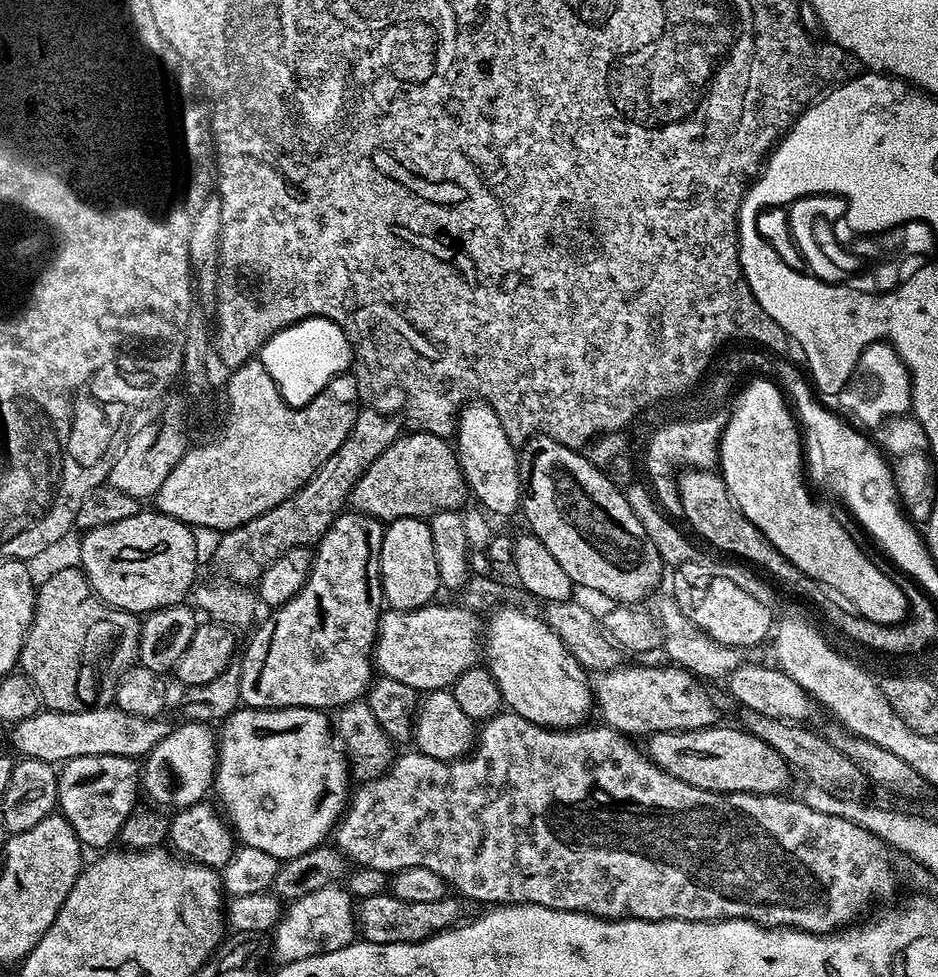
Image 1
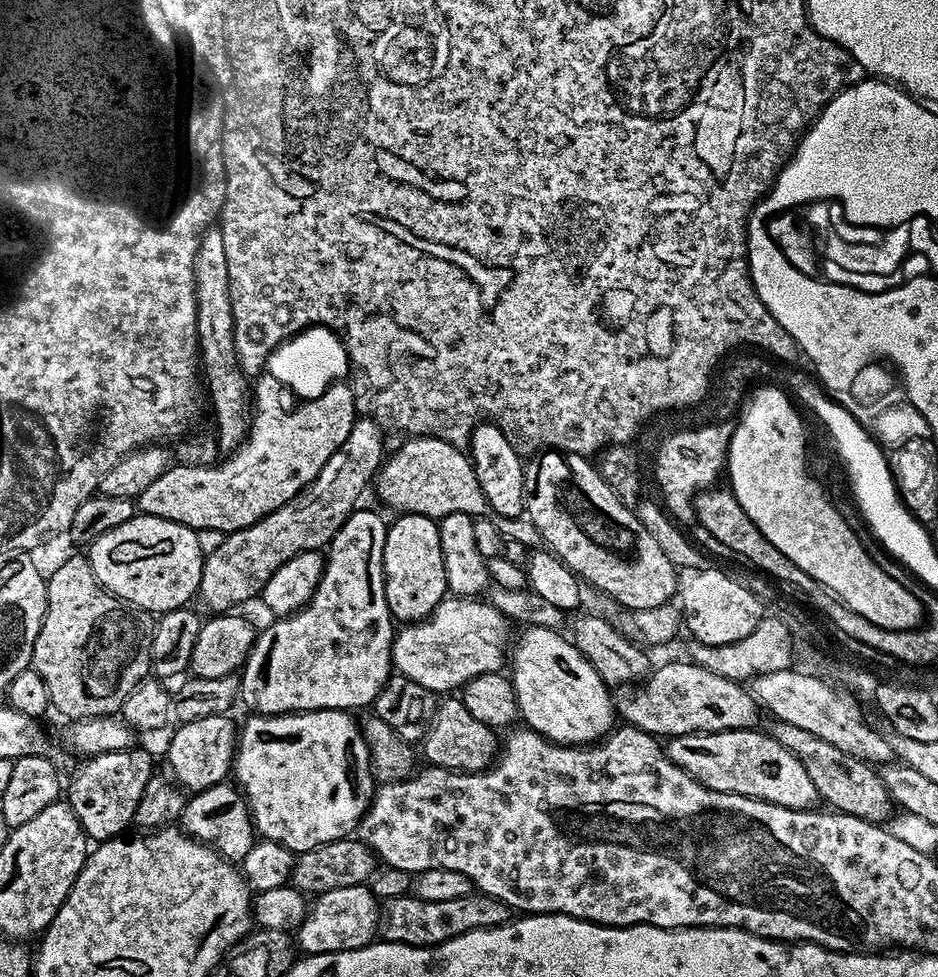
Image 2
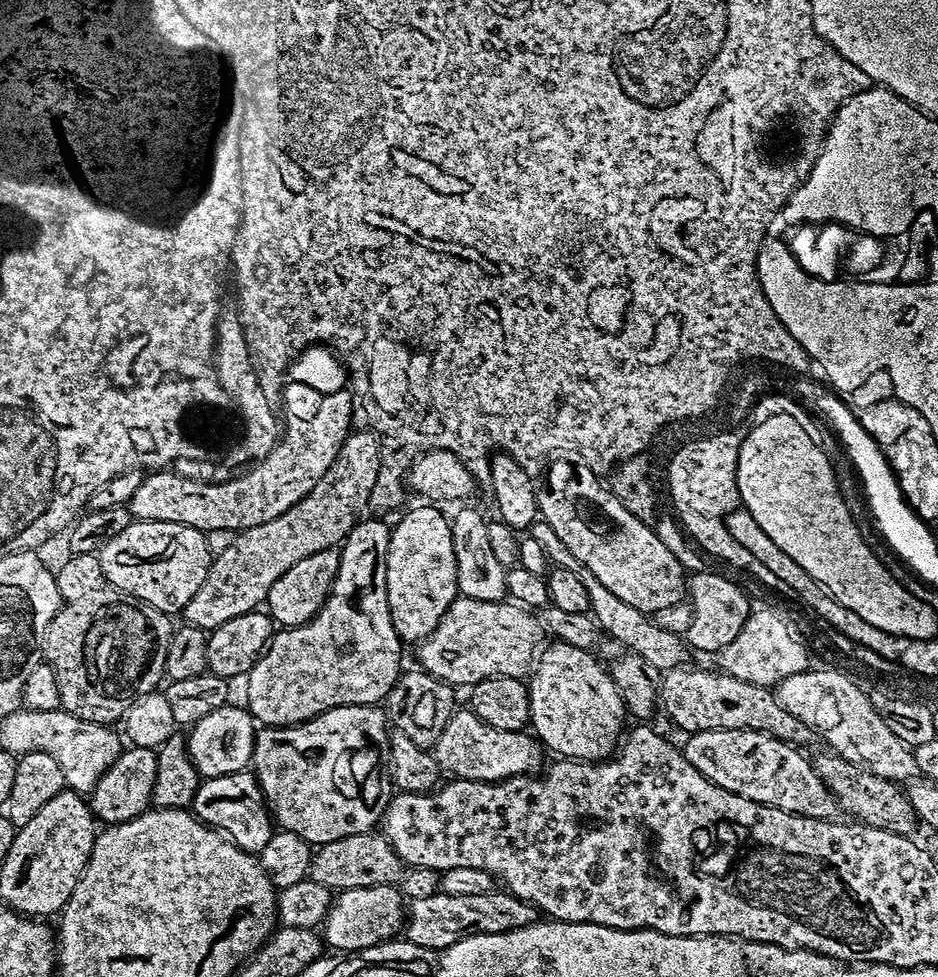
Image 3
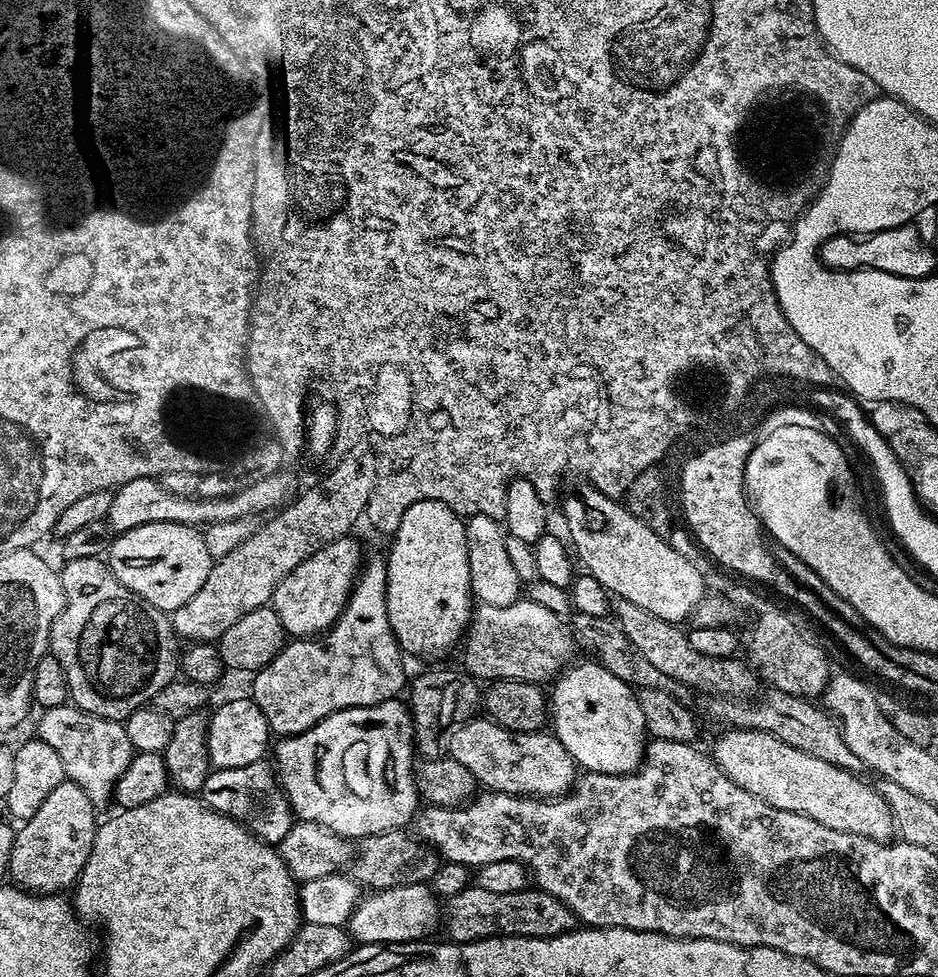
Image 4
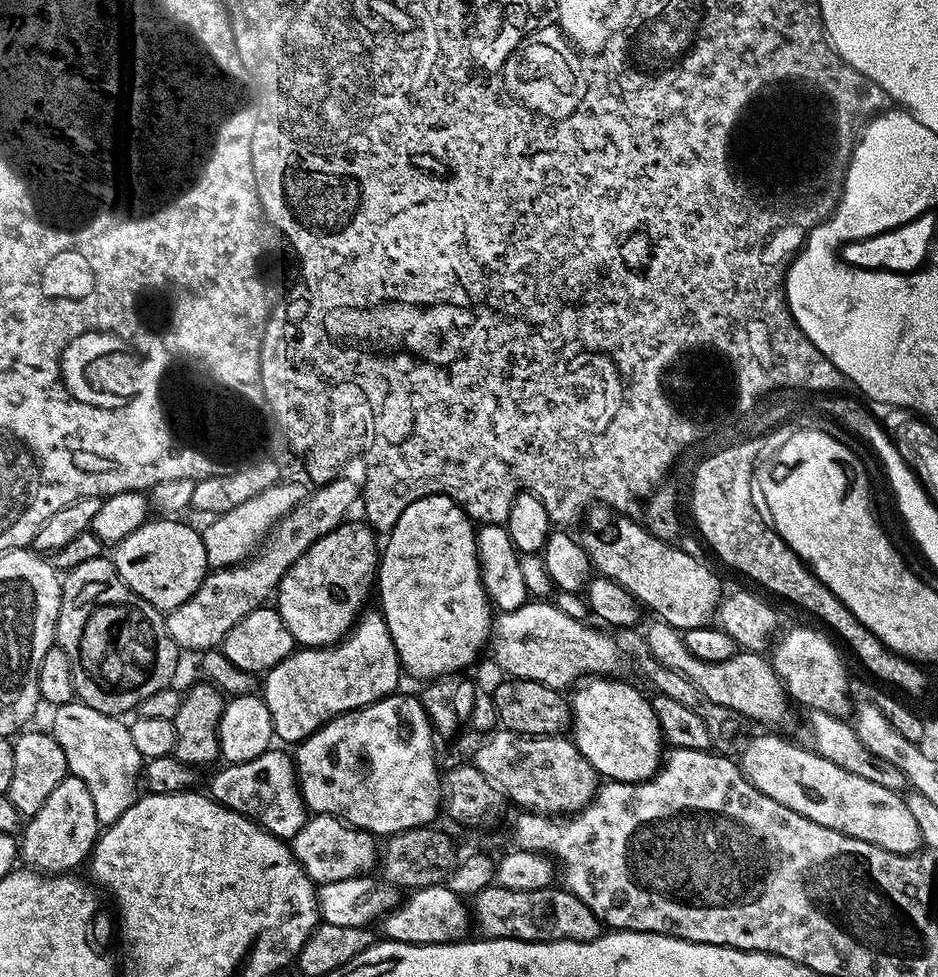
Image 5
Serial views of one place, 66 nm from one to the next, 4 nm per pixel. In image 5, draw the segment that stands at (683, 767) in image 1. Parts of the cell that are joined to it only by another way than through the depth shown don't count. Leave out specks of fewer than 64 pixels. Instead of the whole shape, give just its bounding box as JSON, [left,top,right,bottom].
[738,736,921,855]

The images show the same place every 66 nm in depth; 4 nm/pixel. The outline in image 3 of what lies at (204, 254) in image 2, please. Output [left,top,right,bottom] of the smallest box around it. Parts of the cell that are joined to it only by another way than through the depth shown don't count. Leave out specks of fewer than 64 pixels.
[213,309,280,468]

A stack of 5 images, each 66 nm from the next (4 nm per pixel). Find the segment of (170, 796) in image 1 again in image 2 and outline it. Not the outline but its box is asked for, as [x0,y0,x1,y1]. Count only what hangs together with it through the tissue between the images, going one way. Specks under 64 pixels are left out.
[168,715,238,794]

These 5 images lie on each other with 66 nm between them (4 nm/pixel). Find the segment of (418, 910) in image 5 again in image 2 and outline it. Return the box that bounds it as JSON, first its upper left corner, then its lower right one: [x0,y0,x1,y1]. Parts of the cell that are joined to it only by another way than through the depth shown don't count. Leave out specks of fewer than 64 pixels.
[294,884,381,956]

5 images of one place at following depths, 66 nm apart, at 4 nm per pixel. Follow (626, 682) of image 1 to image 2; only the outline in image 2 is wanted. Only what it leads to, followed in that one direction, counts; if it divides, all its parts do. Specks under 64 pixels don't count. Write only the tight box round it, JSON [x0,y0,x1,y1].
[614,662,759,738]

